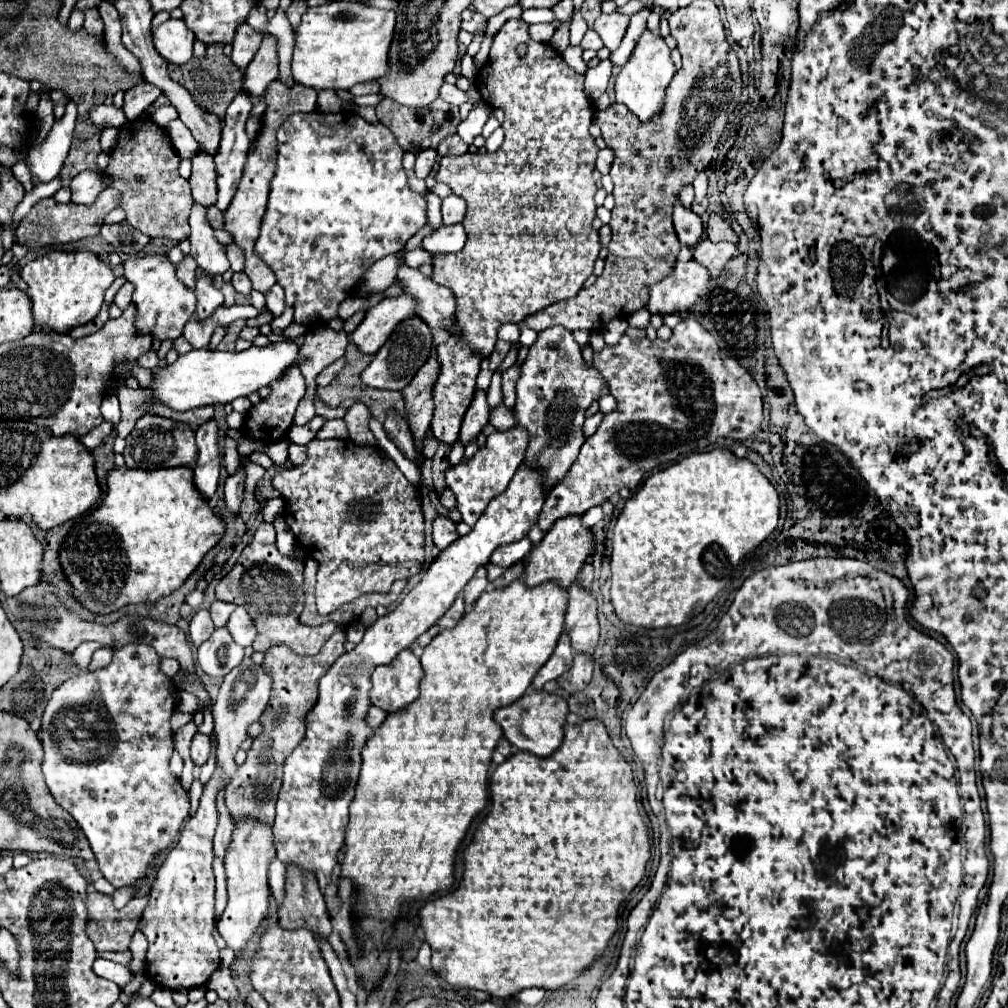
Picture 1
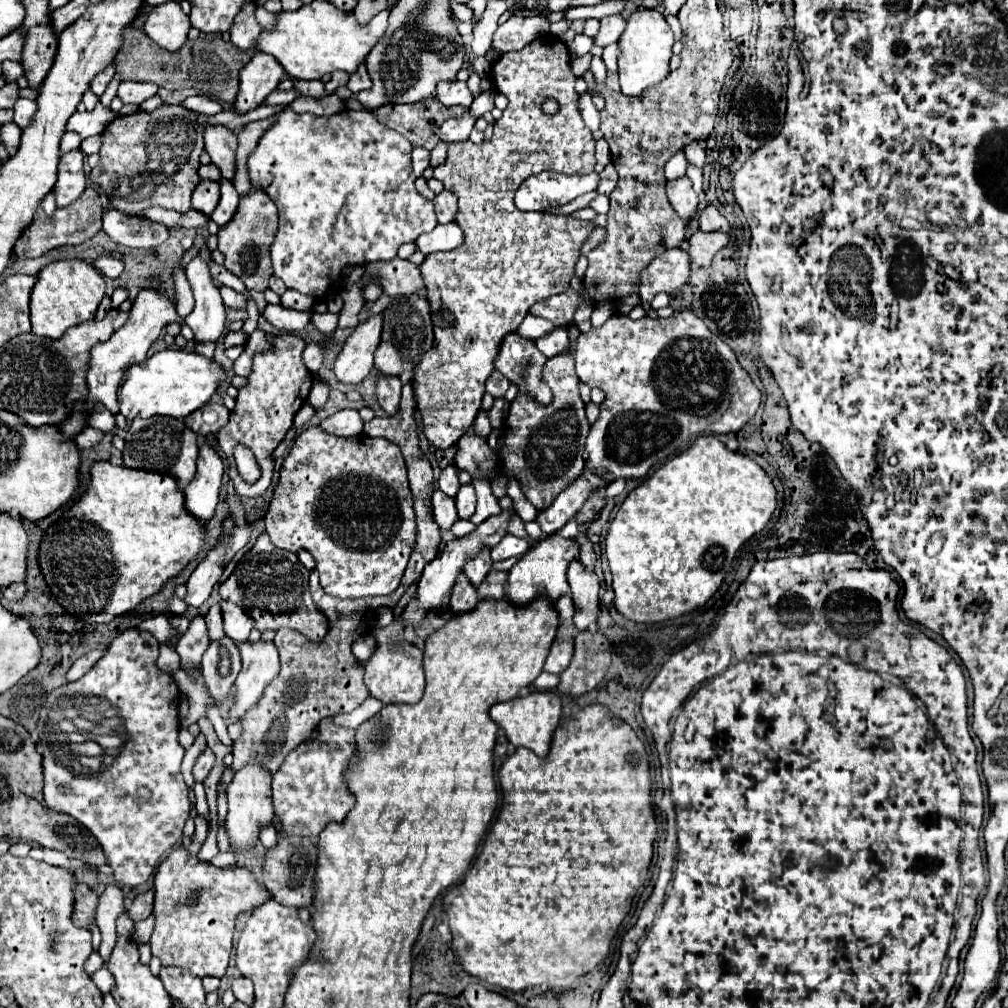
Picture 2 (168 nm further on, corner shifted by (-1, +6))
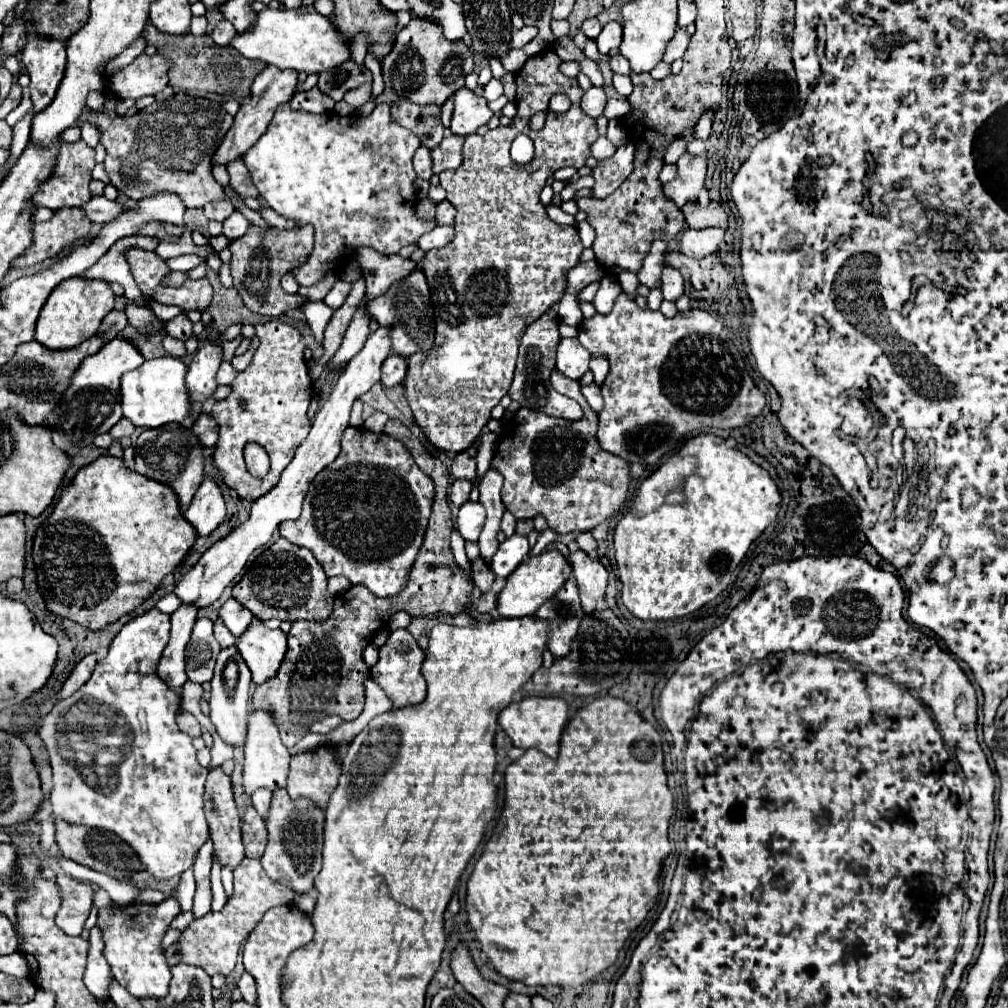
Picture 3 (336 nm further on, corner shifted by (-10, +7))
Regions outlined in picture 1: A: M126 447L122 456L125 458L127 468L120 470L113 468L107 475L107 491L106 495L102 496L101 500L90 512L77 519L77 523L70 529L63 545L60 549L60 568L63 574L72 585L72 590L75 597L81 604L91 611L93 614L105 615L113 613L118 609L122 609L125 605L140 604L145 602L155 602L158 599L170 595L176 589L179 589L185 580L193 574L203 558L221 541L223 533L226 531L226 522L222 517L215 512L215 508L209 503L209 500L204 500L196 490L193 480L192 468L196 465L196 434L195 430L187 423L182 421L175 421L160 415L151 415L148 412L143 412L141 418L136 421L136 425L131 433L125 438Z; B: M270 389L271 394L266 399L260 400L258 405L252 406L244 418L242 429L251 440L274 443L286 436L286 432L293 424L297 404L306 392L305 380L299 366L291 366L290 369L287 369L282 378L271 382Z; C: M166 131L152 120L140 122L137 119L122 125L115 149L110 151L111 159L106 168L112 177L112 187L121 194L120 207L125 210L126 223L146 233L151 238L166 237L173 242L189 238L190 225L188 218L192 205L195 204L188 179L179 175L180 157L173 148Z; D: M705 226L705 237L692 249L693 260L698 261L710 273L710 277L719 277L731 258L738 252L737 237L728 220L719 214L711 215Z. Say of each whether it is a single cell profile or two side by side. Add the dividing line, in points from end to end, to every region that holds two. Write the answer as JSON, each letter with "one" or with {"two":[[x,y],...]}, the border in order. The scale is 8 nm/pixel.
{"A":{"two":[[192,467],[183,465],[155,469],[127,468]]},"B":"one","C":"one","D":{"two":[[705,237],[713,242],[724,240],[733,243]]}}

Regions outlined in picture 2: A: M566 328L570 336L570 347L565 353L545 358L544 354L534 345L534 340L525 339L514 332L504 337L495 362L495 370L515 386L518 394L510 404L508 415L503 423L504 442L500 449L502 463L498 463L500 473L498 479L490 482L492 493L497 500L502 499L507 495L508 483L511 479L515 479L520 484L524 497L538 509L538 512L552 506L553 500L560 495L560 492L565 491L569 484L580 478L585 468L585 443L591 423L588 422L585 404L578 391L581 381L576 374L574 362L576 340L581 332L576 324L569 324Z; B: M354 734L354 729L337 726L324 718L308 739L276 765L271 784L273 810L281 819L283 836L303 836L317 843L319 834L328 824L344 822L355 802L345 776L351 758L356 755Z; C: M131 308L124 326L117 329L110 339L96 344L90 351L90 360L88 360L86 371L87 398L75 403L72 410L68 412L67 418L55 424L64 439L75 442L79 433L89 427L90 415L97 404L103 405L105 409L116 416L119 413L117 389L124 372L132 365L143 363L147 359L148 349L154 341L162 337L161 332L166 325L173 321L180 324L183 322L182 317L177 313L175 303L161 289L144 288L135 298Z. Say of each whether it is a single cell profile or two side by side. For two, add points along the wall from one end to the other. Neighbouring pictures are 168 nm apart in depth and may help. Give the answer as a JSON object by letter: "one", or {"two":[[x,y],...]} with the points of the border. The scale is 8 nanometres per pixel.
{"A":{"two":[[547,358],[541,378],[552,393],[552,401],[543,405],[527,393],[518,394]]},"B":"one","C":"one"}

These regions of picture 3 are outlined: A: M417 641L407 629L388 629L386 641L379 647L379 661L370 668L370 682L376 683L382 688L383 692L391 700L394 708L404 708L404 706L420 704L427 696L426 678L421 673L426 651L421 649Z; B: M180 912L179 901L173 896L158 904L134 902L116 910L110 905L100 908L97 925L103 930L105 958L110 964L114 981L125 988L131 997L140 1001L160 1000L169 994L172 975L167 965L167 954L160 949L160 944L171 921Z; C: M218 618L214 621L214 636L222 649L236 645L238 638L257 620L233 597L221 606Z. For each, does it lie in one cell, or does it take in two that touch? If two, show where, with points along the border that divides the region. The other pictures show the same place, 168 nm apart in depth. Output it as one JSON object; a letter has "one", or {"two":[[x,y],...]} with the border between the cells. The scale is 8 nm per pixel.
{"A":"one","B":"one","C":{"two":[[219,619],[222,620],[224,625],[237,639]]}}

